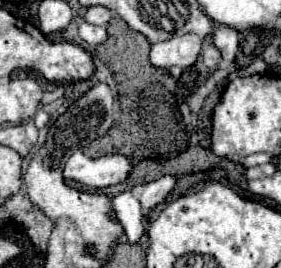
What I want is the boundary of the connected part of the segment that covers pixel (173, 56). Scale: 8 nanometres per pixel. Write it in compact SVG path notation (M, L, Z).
M178 34L166 42L152 44L150 62L158 68L190 68L202 50L202 38L196 34Z

